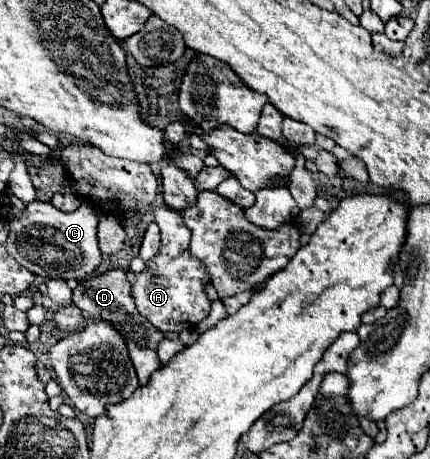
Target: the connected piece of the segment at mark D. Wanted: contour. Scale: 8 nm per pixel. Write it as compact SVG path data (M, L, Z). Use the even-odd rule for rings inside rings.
M115 267L115 269L109 269L101 275L95 275L95 277L89 277L85 281L79 281L79 285L73 289L73 303L89 313L93 319L103 319L107 323L111 323L119 333L121 337L125 339L125 345L129 349L129 355L131 355L131 361L135 365L135 371L137 371L137 377L139 377L139 383L145 385L151 377L153 371L157 371L161 367L159 359L157 359L157 345L159 341L163 339L163 333L153 327L139 311L137 311L137 305L133 303L133 295L129 291L129 279L127 279L127 269L123 267Z

